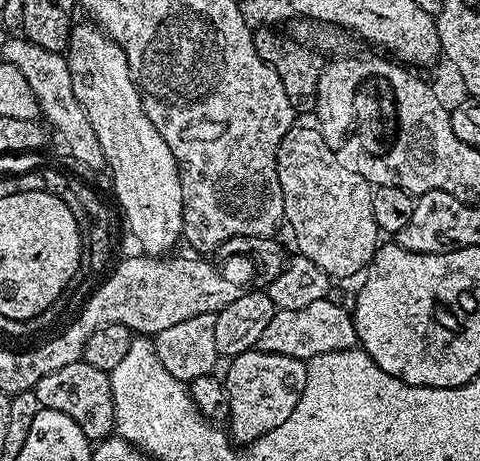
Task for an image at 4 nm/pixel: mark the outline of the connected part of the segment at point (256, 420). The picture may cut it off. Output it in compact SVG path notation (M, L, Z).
M261 348L247 352L228 362L229 370L223 373L229 400L227 432L234 442L249 445L261 440L263 435L283 427L293 417L295 403L301 401L303 387L309 385L309 367L302 358L275 355Z

